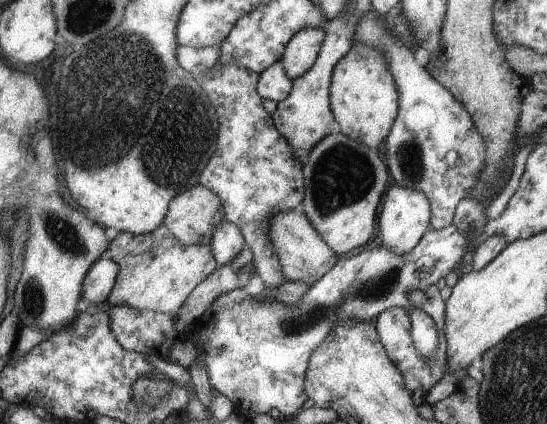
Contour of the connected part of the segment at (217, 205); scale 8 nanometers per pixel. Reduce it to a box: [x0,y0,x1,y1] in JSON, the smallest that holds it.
[164,184,227,245]

